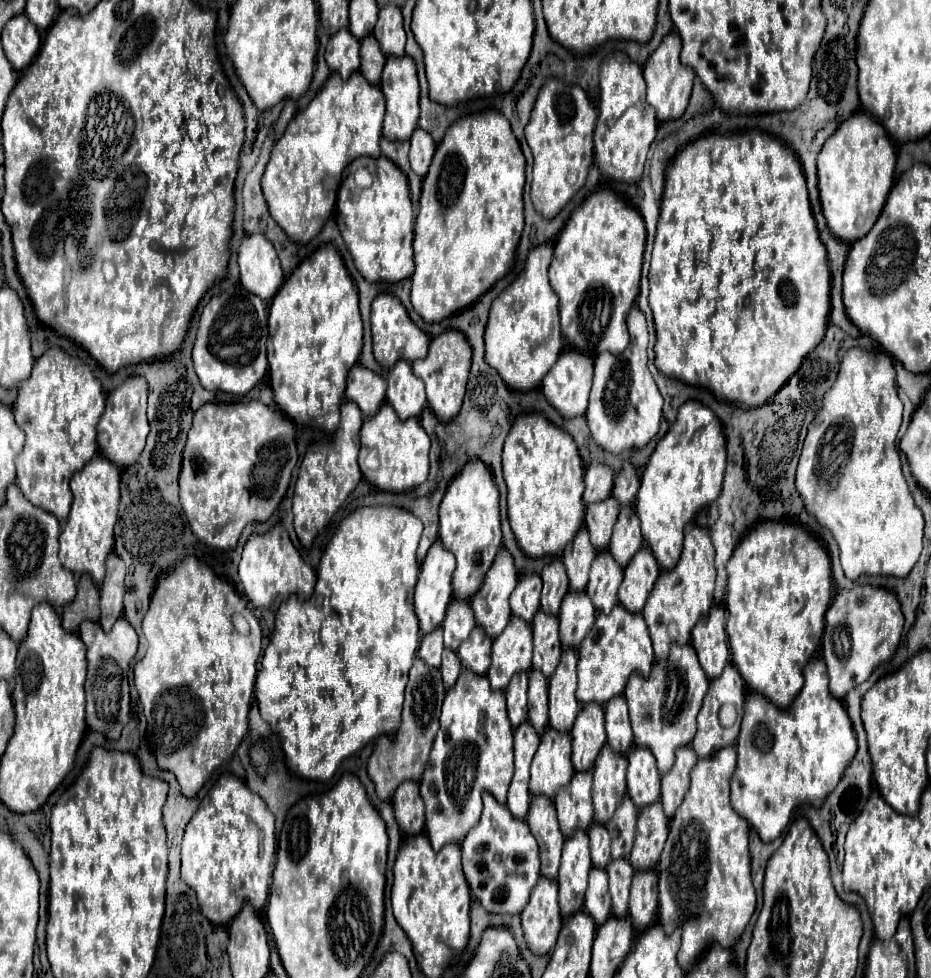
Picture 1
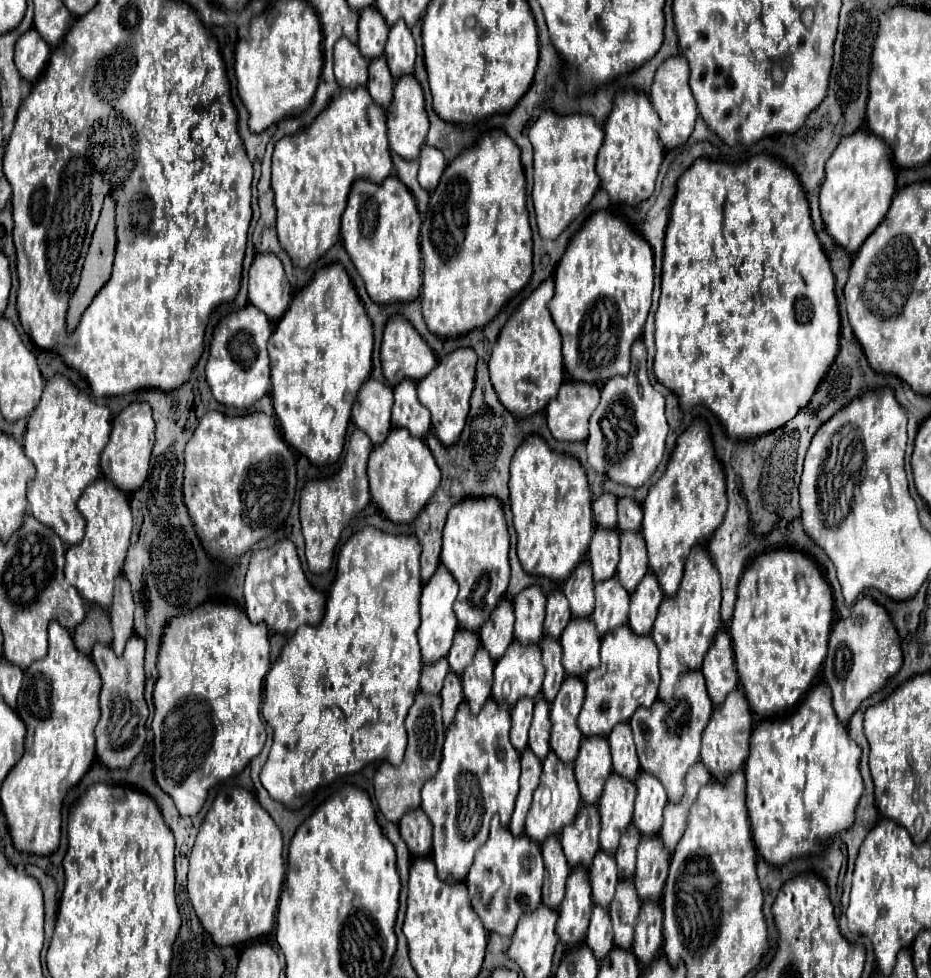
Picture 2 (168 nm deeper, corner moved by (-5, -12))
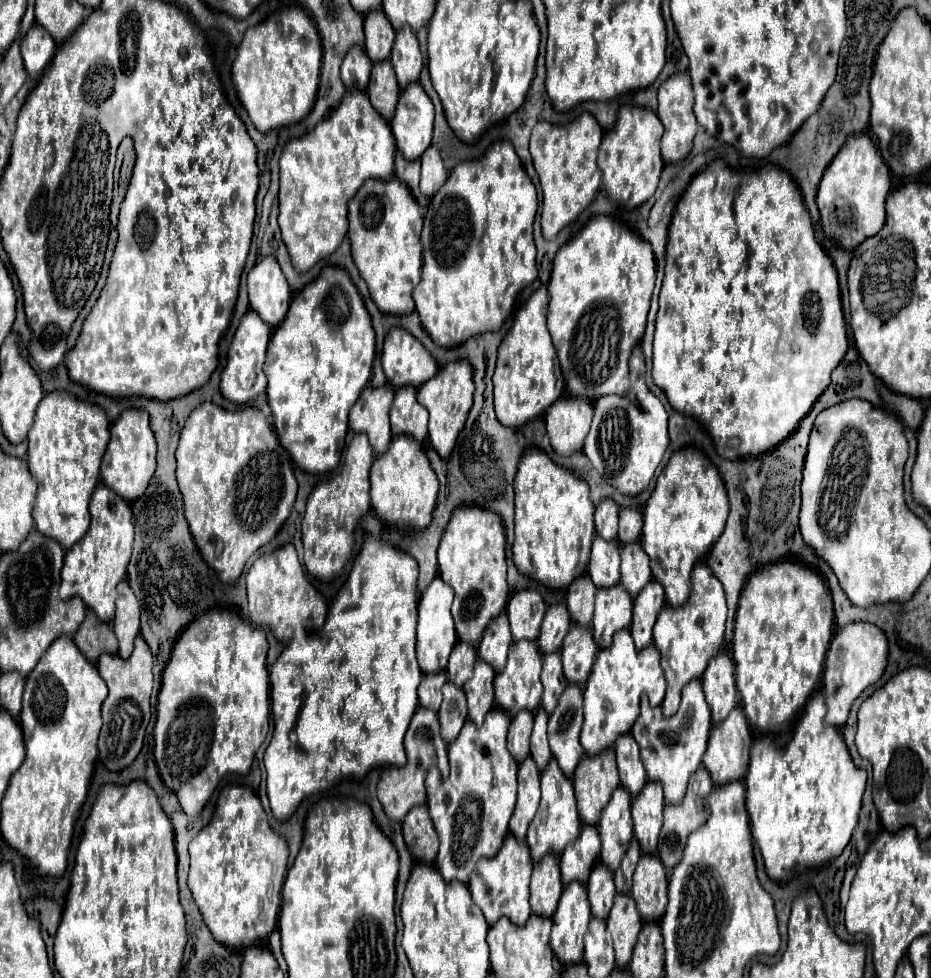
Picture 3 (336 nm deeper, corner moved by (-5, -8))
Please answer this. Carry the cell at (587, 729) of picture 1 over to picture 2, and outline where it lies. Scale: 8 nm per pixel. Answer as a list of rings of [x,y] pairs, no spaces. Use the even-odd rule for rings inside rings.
[[[583,740],[575,760],[575,778],[585,804],[597,804],[609,774],[611,752],[607,740]]]

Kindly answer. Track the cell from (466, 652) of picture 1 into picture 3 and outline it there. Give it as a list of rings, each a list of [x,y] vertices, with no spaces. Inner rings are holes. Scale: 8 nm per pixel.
[[[477,658],[473,676],[463,684],[469,704],[469,720],[473,720],[477,726],[483,724],[485,714],[493,708],[493,678],[495,670],[485,660]]]

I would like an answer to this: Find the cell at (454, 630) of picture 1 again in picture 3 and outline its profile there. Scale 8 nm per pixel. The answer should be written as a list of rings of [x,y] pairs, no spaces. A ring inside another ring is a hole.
[[[457,642],[451,656],[449,656],[449,664],[447,664],[447,676],[449,682],[455,686],[463,686],[465,680],[469,680],[471,672],[473,672],[473,664],[477,660],[477,648],[475,644],[469,642]]]

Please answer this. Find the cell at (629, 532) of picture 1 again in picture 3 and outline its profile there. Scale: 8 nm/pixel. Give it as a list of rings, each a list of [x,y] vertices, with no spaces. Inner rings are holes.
[[[635,540],[621,546],[621,586],[635,598],[649,580],[649,556],[641,542]]]

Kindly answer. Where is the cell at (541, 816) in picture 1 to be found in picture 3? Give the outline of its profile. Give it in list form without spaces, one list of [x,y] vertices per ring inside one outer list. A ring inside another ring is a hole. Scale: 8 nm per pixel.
[[[545,856],[545,860],[541,860],[535,868],[533,868],[533,878],[531,878],[531,908],[535,914],[541,916],[553,916],[557,910],[557,902],[561,898],[563,892],[563,884],[561,884],[561,868],[557,868],[559,858],[557,856]]]

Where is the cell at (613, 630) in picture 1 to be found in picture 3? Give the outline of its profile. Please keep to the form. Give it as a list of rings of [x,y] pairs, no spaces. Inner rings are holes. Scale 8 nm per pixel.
[[[627,628],[613,636],[609,648],[599,650],[593,676],[589,676],[585,684],[585,724],[581,728],[581,746],[589,756],[611,748],[619,734],[631,730],[639,716],[641,698],[647,698],[651,706],[661,704],[665,696],[665,678],[659,658],[661,656],[653,644],[649,648],[637,650]]]

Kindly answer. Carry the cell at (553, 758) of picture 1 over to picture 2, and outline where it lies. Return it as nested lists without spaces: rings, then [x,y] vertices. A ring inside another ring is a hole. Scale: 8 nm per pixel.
[[[549,752],[547,758],[543,760],[541,784],[533,796],[533,804],[531,804],[531,810],[527,814],[525,834],[535,844],[543,844],[549,836],[561,834],[561,830],[567,824],[573,824],[573,820],[579,812],[579,806],[581,806],[581,796],[579,796],[579,788],[577,788],[575,776],[573,776],[573,766],[567,766],[565,762],[561,762],[557,758],[555,752]]]

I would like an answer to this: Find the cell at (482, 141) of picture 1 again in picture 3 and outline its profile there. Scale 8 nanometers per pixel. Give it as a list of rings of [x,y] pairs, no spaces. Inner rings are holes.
[[[509,140],[493,142],[479,160],[457,164],[447,182],[431,198],[425,216],[421,246],[421,282],[413,292],[423,328],[433,342],[451,348],[481,332],[497,330],[511,314],[515,296],[537,278],[533,218],[537,214],[537,190],[525,174],[519,156]]]

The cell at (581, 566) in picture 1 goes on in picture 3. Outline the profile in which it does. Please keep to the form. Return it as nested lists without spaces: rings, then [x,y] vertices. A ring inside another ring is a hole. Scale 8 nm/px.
[[[587,574],[573,580],[573,584],[567,590],[567,608],[571,614],[571,620],[583,626],[591,626],[593,620],[593,600],[595,600],[595,584],[589,580]]]

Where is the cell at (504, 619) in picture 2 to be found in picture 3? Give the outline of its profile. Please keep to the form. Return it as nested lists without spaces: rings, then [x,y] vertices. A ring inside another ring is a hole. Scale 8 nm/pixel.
[[[501,612],[501,616],[493,618],[483,632],[483,638],[479,642],[479,658],[483,658],[487,664],[491,664],[495,668],[495,672],[503,670],[511,642],[513,642],[513,638],[511,638],[511,630],[509,630],[509,618],[505,616],[505,612]]]

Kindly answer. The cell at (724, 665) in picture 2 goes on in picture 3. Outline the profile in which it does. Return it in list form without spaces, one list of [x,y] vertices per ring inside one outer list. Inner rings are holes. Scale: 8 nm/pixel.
[[[725,648],[709,660],[709,668],[703,676],[703,692],[711,708],[713,722],[723,722],[727,714],[739,704],[735,686],[735,664]]]

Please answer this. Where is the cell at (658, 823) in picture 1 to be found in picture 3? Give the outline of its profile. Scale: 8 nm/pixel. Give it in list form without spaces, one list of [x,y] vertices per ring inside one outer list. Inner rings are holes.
[[[643,856],[637,862],[633,874],[631,896],[637,902],[643,920],[661,920],[667,906],[667,870],[661,860],[653,856]]]

